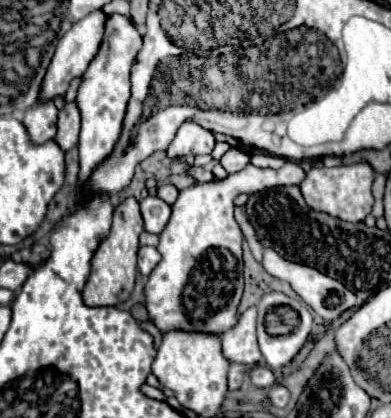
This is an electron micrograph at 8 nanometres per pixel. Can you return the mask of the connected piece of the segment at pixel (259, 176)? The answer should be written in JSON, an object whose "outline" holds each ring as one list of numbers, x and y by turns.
{"outline":[[286,161,280,169,260,169,248,163,242,171,214,183,194,183,192,187,180,191,176,203,172,205,172,217,164,231,160,233,158,253,162,255,156,269,150,273,146,287,144,287,144,305,148,311,150,323,154,323,160,333,168,333,172,329,180,329,186,333,212,333,222,335,238,321,238,305,244,291,244,277,242,277,242,231,234,219,234,199,240,193,258,193,272,187,282,185,300,185,304,181,304,169,294,163]]}

